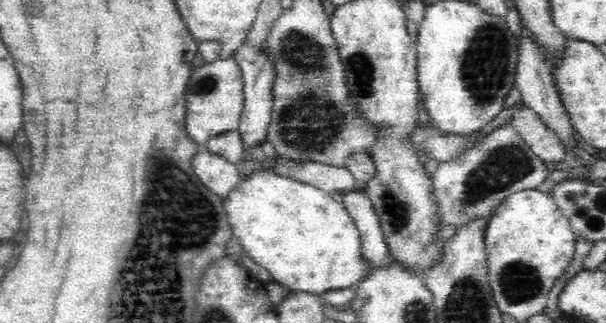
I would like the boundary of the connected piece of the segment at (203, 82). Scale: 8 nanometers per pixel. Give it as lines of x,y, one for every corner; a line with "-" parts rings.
233,56
194,67
185,93
186,132
201,144
215,135
238,129
244,108
243,90
243,74

